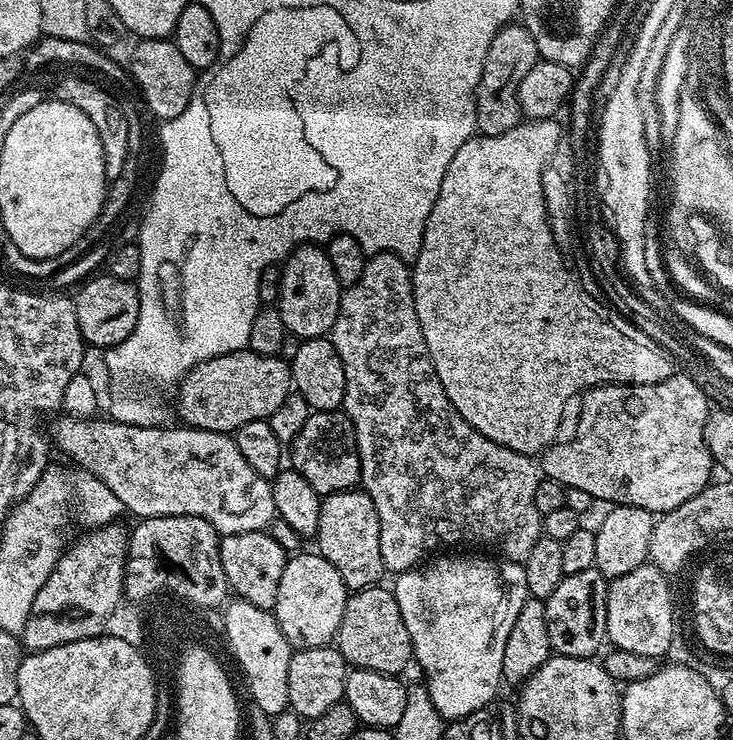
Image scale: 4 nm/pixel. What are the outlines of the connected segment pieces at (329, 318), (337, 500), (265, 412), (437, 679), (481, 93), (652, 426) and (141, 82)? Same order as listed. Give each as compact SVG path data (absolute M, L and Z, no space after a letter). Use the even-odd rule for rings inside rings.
M305 242L293 248L282 262L278 307L282 322L293 337L300 340L312 340L315 336L327 337L338 318L341 295L340 283L338 278L334 278L330 258L321 245Z
M359 487L331 492L321 499L314 543L319 555L324 556L338 574L342 574L342 582L349 590L371 588L381 583L380 575L385 575L386 569L382 562L378 510L374 510L374 502L370 502Z
M231 352L198 362L178 385L174 412L190 428L235 434L246 422L268 420L293 391L292 369L280 356L260 356L257 352Z
M440 554L432 558L437 558L437 560L429 559L427 561L427 564L429 563L428 569L424 569L424 566L417 566L399 573L395 577L396 585L394 585L394 591L396 593L396 601L398 602L398 610L402 610L402 622L406 622L406 630L410 630L410 642L412 643L412 655L415 663L417 665L420 663L421 670L428 675L426 687L430 698L434 702L438 714L444 717L445 721L451 722L487 709L489 707L488 703L495 698L496 691L499 690L500 684L502 685L502 650L506 650L506 637L510 634L510 626L514 626L514 618L518 618L518 610L522 610L522 606L530 597L528 595L528 587L526 586L526 574L524 573L523 563L515 560L493 558L488 554L472 554L476 556L448 555L452 554Z
M510 23L494 34L494 42L490 42L490 50L486 50L480 84L476 87L476 130L479 135L506 134L506 130L514 130L514 126L521 124L518 86L522 86L522 78L530 74L539 60L534 38L530 38L530 30L526 30L523 23Z
M673 374L670 378L666 378L657 384L601 384L600 387L590 388L583 393L580 402L580 421L576 424L576 437L569 444L553 443L545 448L542 453L542 459L544 459L544 464L542 460L542 472L547 479L557 480L559 484L564 485L565 489L577 487L581 490L586 490L587 493L593 495L596 502L609 500L607 503L612 506L629 504L630 506L645 508L653 514L663 514L674 510L678 506L682 506L682 502L694 498L694 494L702 491L713 479L712 468L714 472L714 461L710 450L706 446L706 438L704 437L704 427L708 421L710 401L703 390L688 375Z
M140 38L135 42L137 44L132 52L130 76L136 79L136 84L140 87L138 92L142 97L143 107L160 122L178 118L178 114L186 110L192 91L196 88L197 69L192 68L186 58L182 58L178 46L171 39Z

